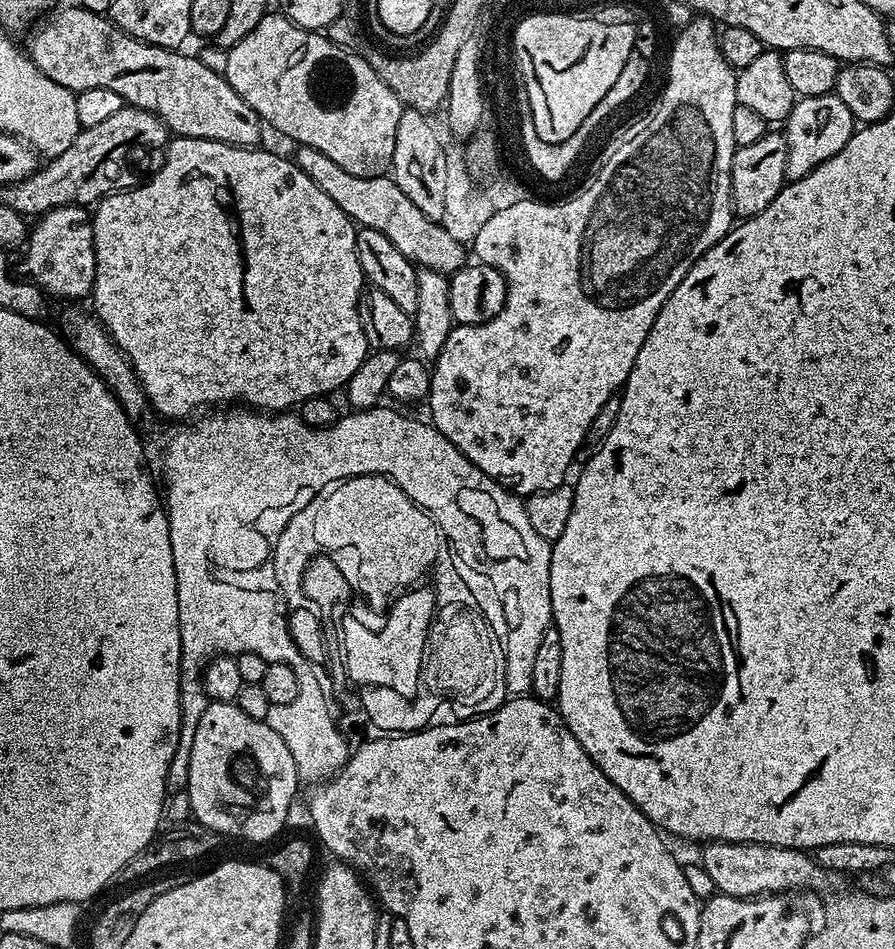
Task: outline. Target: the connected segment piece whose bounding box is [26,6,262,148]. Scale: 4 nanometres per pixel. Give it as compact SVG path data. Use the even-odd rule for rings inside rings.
M57 7L47 13L31 29L32 37L28 40L27 55L36 63L36 69L46 78L54 78L59 86L64 86L74 93L85 92L91 88L109 88L118 94L125 105L141 108L162 121L169 133L176 136L189 136L213 140L223 144L233 144L239 148L251 148L259 145L262 121L258 113L249 106L230 86L230 82L219 71L208 64L187 56L184 50L159 48L145 40L135 40L112 23L107 15L91 12L89 8Z

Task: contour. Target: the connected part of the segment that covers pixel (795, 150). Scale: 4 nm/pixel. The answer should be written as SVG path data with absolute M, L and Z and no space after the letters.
M801 96L790 110L782 131L788 143L788 157L786 158L786 174L788 180L797 180L814 166L822 166L826 158L834 158L842 146L852 137L854 121L850 110L846 110L846 102L842 102L835 96Z

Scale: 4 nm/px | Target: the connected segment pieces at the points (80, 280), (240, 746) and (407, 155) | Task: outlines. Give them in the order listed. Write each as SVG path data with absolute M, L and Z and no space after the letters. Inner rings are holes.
M67 204L61 208L50 209L35 222L37 224L31 225L26 237L29 272L27 275L31 283L49 297L61 296L64 300L76 300L79 296L87 297L92 291L96 273L89 209L78 204Z
M218 700L205 704L202 719L194 730L194 746L190 746L190 778L186 789L197 825L224 838L237 836L252 844L264 844L283 830L296 796L296 784L300 783L294 757L286 750L286 742L270 730L267 720L250 718L234 702Z
M406 108L401 111L390 170L393 180L410 198L410 202L424 216L441 221L446 189L446 156L442 146L443 139L441 135L438 136L429 120L431 119L425 113L416 109Z

